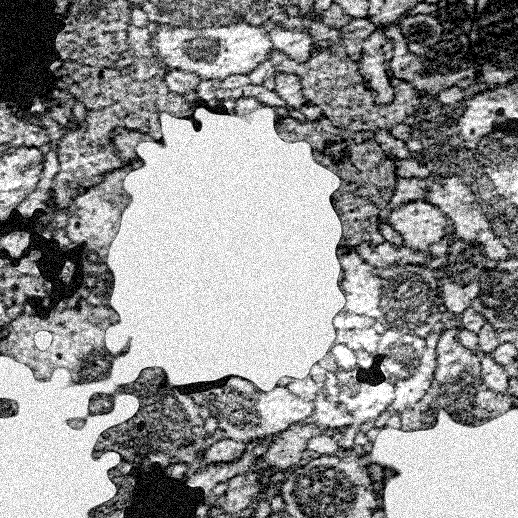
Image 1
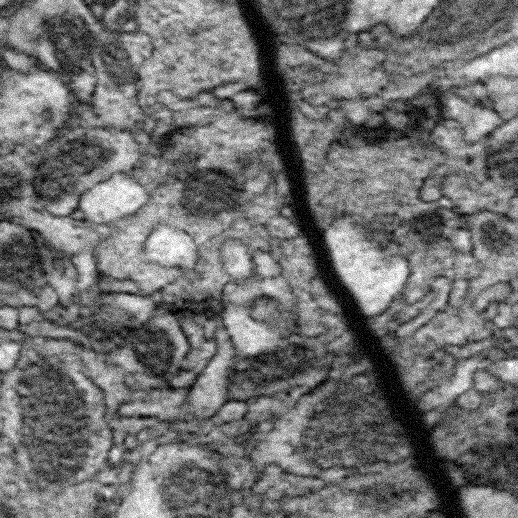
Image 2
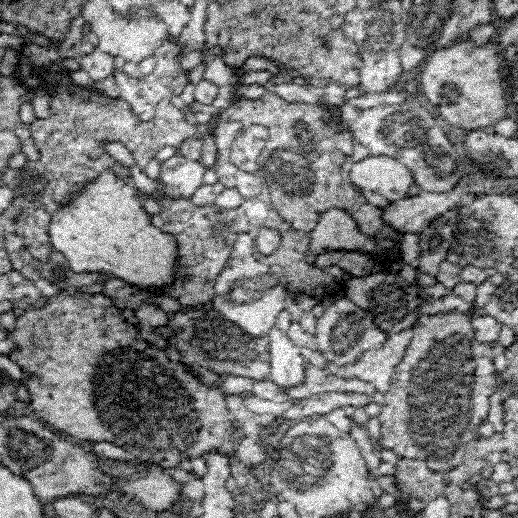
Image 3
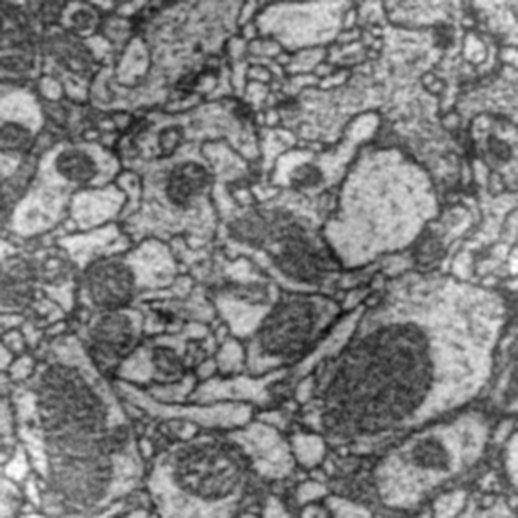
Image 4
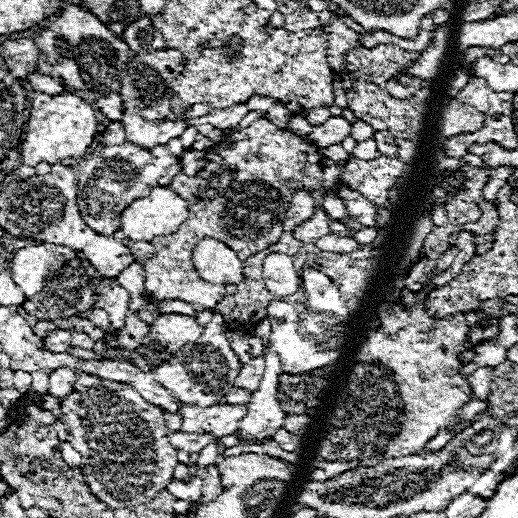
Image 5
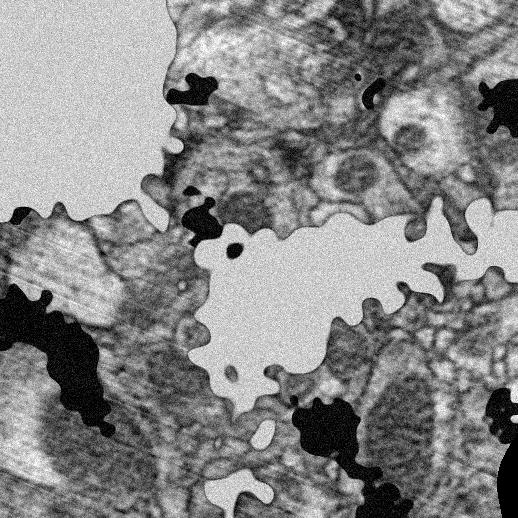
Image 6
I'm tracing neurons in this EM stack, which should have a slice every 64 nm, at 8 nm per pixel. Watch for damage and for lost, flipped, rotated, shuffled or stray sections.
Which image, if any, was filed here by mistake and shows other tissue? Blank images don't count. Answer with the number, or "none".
none

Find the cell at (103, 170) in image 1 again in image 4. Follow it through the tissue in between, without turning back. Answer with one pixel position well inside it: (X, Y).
(412, 114)

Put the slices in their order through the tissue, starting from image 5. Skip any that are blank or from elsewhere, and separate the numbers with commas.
5, 2, 3, 6, 4, 1

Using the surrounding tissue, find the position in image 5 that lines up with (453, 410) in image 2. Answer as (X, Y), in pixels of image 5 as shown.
(508, 363)

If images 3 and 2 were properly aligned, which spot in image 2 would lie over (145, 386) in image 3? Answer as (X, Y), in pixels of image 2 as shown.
(365, 403)

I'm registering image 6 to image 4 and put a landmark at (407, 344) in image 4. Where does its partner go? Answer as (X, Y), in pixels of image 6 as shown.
(58, 409)

